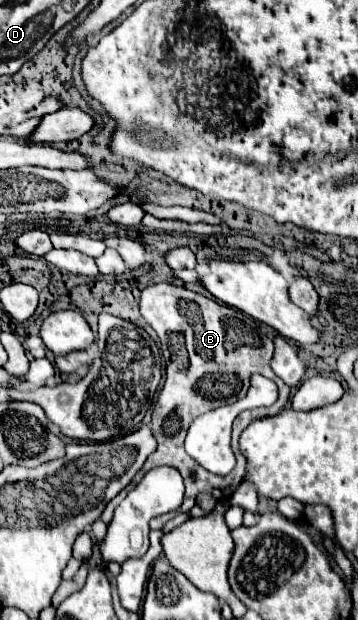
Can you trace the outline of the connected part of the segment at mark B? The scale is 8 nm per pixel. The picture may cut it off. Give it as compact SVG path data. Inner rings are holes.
M175 284L147 286L139 296L139 310L141 310L141 316L147 320L147 324L157 332L157 336L161 340L161 354L165 358L167 368L165 368L165 384L163 384L159 400L153 408L153 420L151 420L151 430L157 440L157 450L147 458L145 466L137 472L137 476L129 484L129 490L135 488L139 484L139 480L143 478L143 474L155 466L177 468L183 477L185 488L187 488L181 508L175 510L174 513L169 512L150 521L150 529L157 530L176 514L189 512L193 508L195 496L199 492L211 494L213 498L217 498L217 502L229 502L233 496L233 490L241 484L241 480L245 476L247 460L239 450L239 436L233 436L233 452L237 456L237 466L223 478L223 476L215 476L215 474L209 474L207 470L203 470L185 452L183 440L185 440L189 424L197 416L245 396L245 392L249 388L249 378L253 374L263 374L263 376L271 378L279 386L279 398L269 408L257 408L257 410L243 412L241 414L243 418L239 424L241 430L247 428L253 420L261 420L265 416L269 418L269 416L279 414L285 408L285 404L289 402L291 388L285 382L281 382L281 378L277 378L269 366L269 362L273 358L273 340L269 336L265 336L265 332L261 332L259 322L253 322L253 318L249 318L247 314L241 314L241 310L233 310L231 306L223 306L221 302L217 302L213 298L195 294L195 292L175 286ZM167 306L189 312L189 314L197 314L197 316L167 316ZM191 472L197 474L197 480L191 480L191 476L189 476Z

